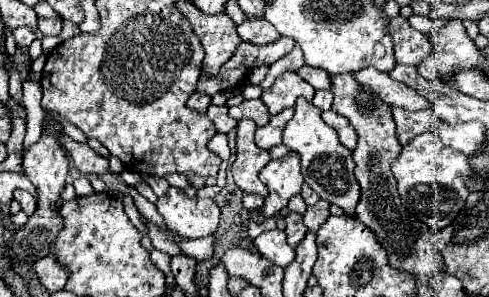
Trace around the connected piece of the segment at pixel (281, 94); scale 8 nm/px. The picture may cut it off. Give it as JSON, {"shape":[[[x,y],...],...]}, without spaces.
{"shape":[[[285,71],[275,79],[271,89],[263,91],[261,99],[269,107],[269,113],[275,115],[287,107],[295,107],[297,97],[305,97],[307,101],[311,101],[313,95],[315,95],[315,89],[309,83],[301,81],[297,71]]]}

